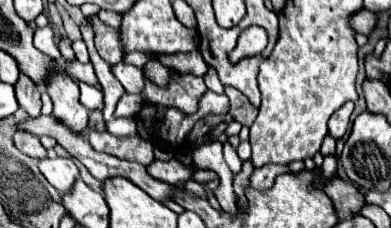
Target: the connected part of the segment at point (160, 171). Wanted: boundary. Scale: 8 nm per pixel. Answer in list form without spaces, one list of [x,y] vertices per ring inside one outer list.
[[[176,157],[170,159],[170,161],[160,161],[160,159],[154,159],[152,161],[152,167],[150,169],[150,175],[158,181],[164,181],[164,183],[170,183],[170,185],[180,185],[184,181],[188,181],[194,173],[192,165],[184,165],[182,161],[178,161]]]

